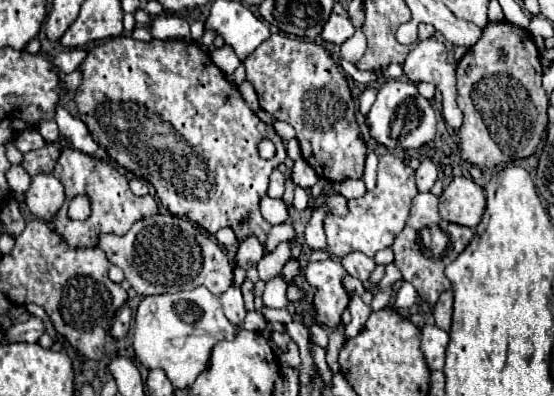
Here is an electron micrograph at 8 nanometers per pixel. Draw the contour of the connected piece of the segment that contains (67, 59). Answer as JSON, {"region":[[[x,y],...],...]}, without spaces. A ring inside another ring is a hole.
{"region":[[[75,48],[75,50],[67,50],[67,52],[61,52],[57,58],[55,58],[55,68],[63,74],[71,74],[87,56],[87,50],[83,48]]]}

